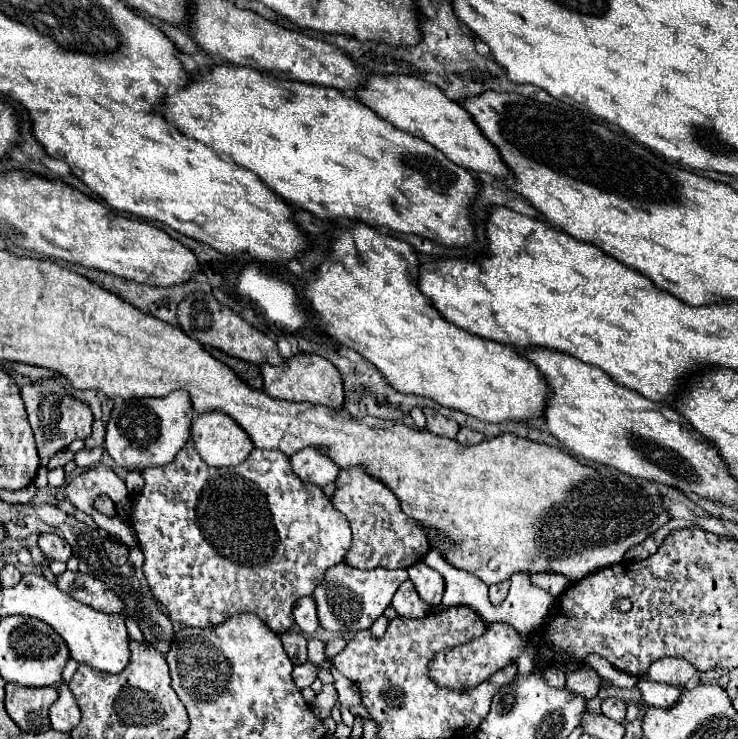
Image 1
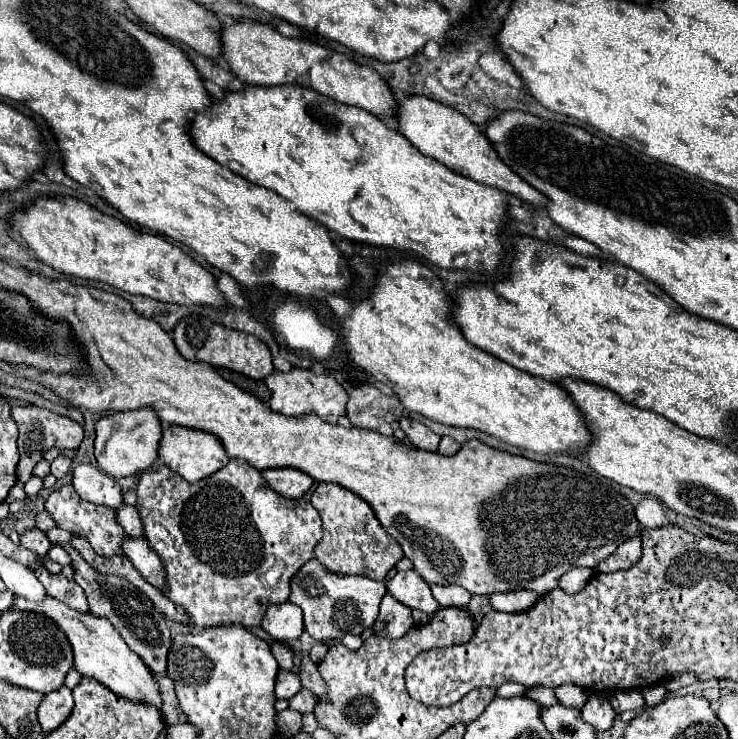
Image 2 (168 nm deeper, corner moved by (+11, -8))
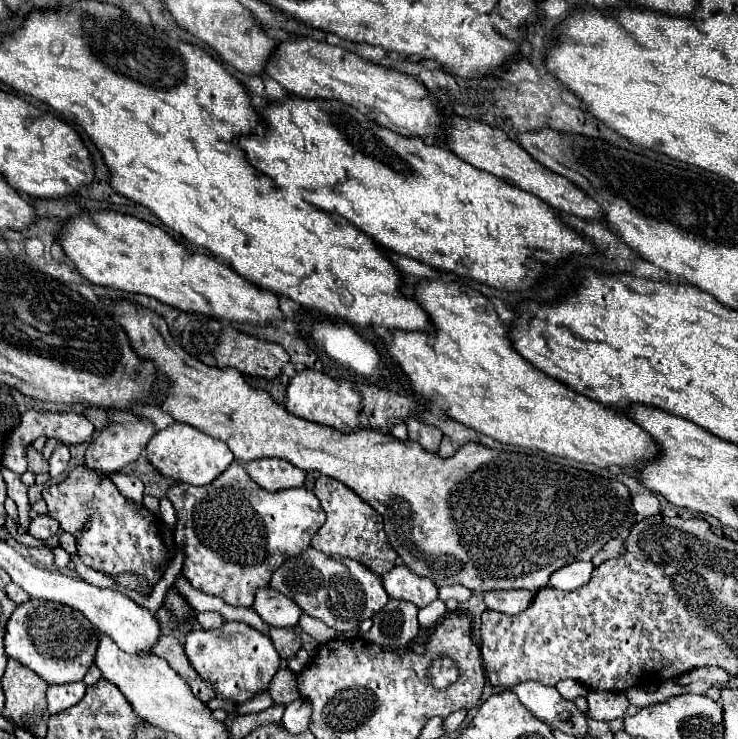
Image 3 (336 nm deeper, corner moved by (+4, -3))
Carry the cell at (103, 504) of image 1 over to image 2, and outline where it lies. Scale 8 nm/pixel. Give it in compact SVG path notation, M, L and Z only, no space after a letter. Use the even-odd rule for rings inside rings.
M63 485L63 487L55 489L55 491L47 497L47 501L45 501L45 511L55 519L55 523L57 523L59 529L71 531L73 535L87 539L97 555L103 555L103 557L123 555L123 557L125 557L125 553L121 551L121 543L123 543L125 539L129 539L129 535L127 535L125 529L117 523L117 511L115 511L115 509L105 507L105 505L95 505L95 503L89 503L89 501L83 501L83 499L75 493L75 489L73 489L71 485Z

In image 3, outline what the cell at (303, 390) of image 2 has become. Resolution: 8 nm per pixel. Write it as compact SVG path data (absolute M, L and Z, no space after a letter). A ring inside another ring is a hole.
M302 370L302 374L296 374L290 380L290 386L286 390L286 408L294 414L300 416L304 420L312 420L318 424L326 424L332 426L336 430L342 432L350 432L354 428L358 428L358 414L362 408L362 398L360 394L352 388L352 382L348 380L334 380L318 370Z

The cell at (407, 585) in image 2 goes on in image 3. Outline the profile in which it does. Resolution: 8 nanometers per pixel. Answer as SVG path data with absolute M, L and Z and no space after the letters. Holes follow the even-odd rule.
M396 566L388 574L384 574L382 580L390 598L408 600L418 608L424 608L438 598L436 584L424 576L414 574L408 566Z

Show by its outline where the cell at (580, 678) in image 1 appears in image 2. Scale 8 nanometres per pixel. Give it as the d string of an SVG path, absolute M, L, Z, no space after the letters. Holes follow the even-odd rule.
M565 683L565 685L557 687L555 695L557 695L559 703L563 703L565 707L575 707L575 709L581 709L583 703L587 701L587 691L573 683Z

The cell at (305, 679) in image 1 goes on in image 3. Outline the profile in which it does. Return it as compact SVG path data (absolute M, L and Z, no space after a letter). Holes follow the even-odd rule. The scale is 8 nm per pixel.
M288 668L278 670L276 676L270 682L268 692L274 698L274 704L290 704L290 702L294 702L296 698L300 698L296 674L292 670L288 670Z

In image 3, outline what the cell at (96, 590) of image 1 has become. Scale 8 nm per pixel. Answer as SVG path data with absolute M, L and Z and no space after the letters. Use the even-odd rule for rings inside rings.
M30 548L30 554L32 554L34 562L42 564L44 568L48 568L48 566L54 564L54 554L52 554L50 548Z

